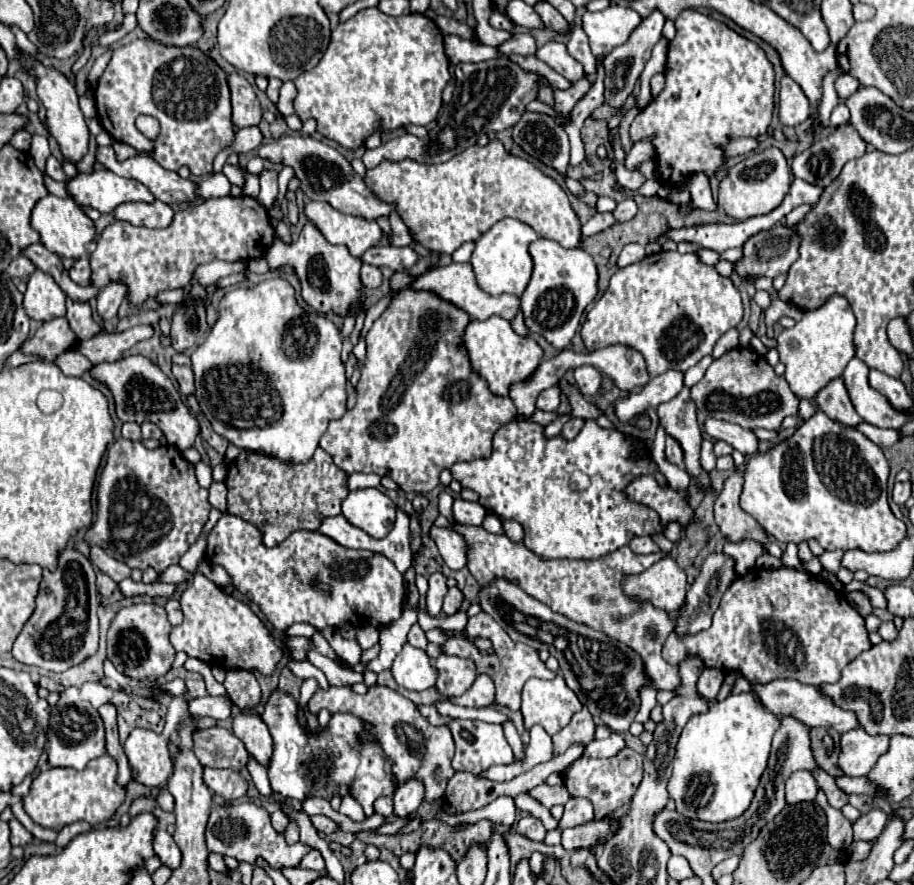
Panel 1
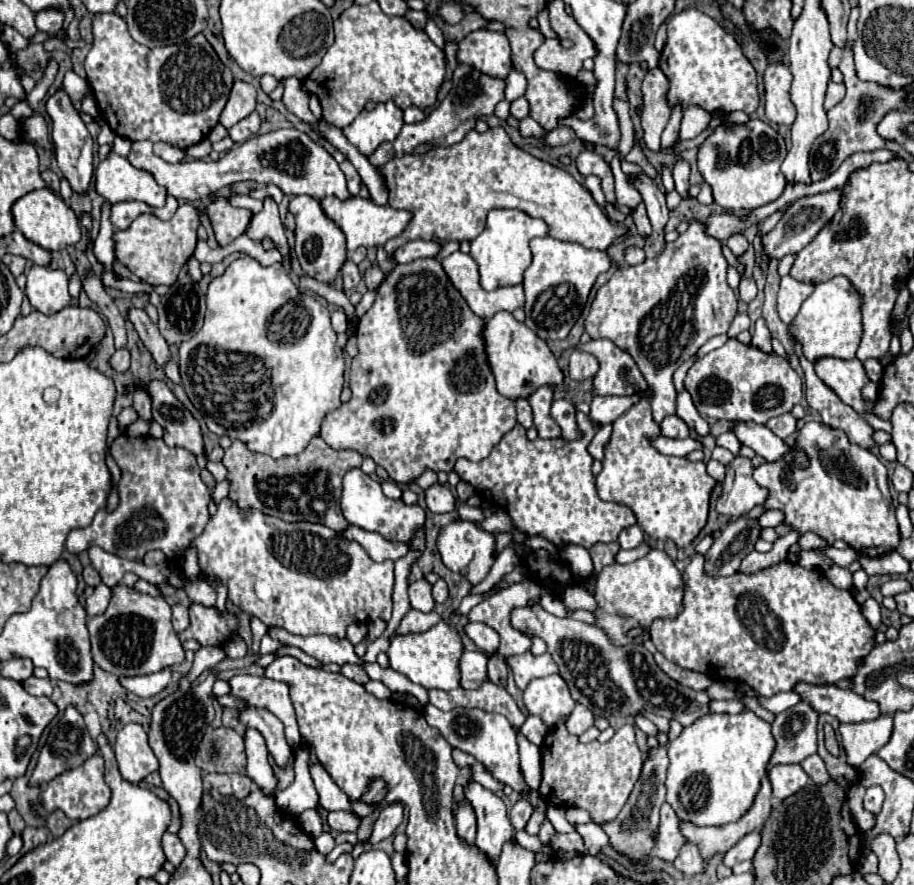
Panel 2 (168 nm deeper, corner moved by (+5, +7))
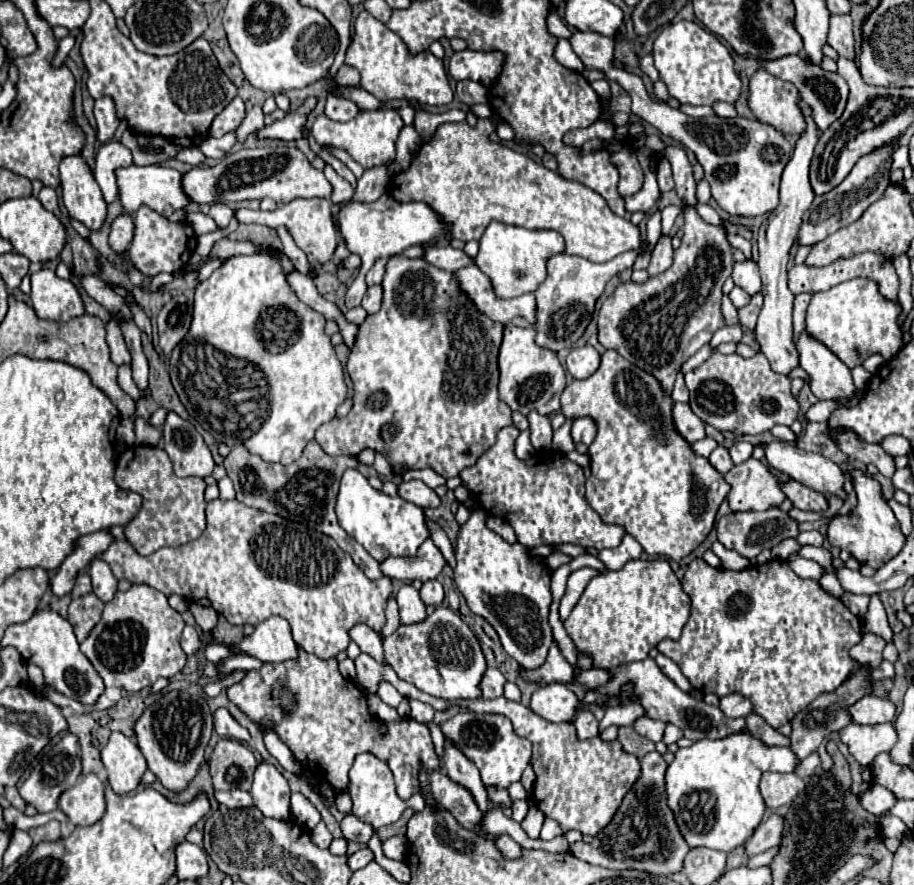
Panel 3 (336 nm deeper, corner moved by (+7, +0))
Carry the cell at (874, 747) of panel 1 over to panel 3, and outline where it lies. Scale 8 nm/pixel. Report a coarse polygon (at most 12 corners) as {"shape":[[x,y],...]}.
{"shape":[[850,723],[840,731],[854,759],[868,767],[894,747],[892,723]]}

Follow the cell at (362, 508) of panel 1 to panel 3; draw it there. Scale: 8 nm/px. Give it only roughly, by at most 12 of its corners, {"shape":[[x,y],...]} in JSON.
{"shape":[[342,475],[340,527],[376,561],[430,537],[418,505]]}

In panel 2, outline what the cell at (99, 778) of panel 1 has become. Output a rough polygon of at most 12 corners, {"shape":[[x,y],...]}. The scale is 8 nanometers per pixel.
{"shape":[[104,760],[80,768],[44,786],[40,816],[62,810],[86,820],[110,802]]}

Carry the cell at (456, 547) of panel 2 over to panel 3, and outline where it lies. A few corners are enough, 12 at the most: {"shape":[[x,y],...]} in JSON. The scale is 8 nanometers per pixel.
{"shape":[[472,511],[454,581],[522,667],[554,641],[550,573]]}

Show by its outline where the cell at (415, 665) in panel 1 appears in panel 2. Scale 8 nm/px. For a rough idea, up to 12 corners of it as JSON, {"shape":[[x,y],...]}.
{"shape":[[448,620],[398,634],[390,668],[424,688],[460,686],[464,642]]}

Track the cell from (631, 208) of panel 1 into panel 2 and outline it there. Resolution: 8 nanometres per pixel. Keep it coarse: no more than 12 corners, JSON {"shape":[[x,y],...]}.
{"shape":[[620,158],[612,162],[616,180],[616,202],[636,208],[642,202],[640,192],[632,188],[620,170]]}

